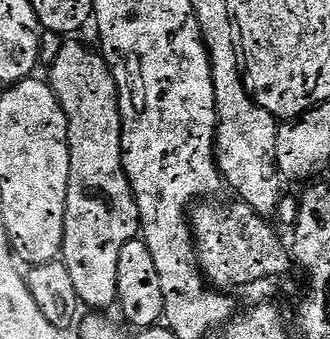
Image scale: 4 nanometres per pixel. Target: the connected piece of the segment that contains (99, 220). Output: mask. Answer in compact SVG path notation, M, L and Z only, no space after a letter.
M67 44L55 56L51 64L51 76L49 75L51 89L55 97L61 102L61 106L67 115L67 141L69 142L69 190L65 202L65 234L63 235L63 250L61 261L68 268L69 275L73 278L73 286L76 287L76 294L84 305L91 307L91 310L107 310L107 307L114 305L117 300L117 258L121 258L121 246L125 242L136 239L140 235L139 211L135 195L131 189L130 182L123 169L123 115L119 113L119 85L115 83L115 75L111 72L111 65L103 59L98 51L86 48L83 44Z

